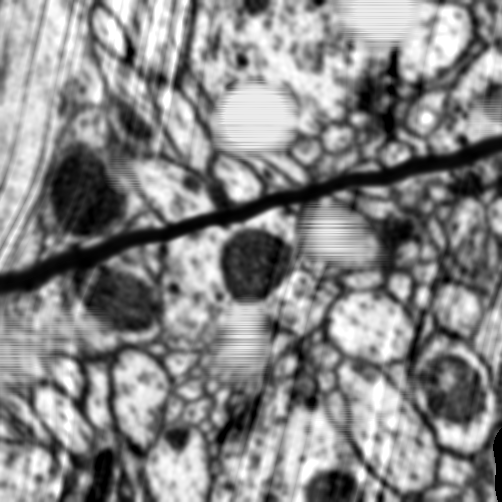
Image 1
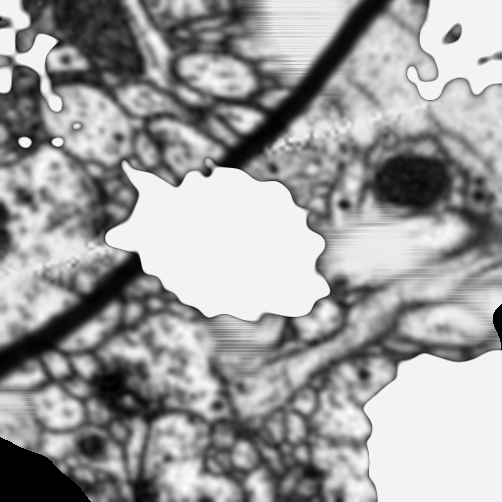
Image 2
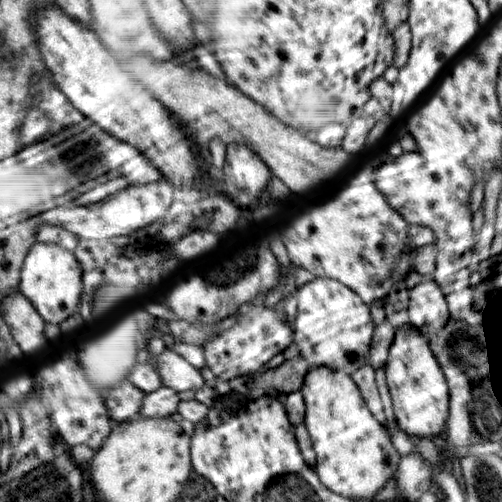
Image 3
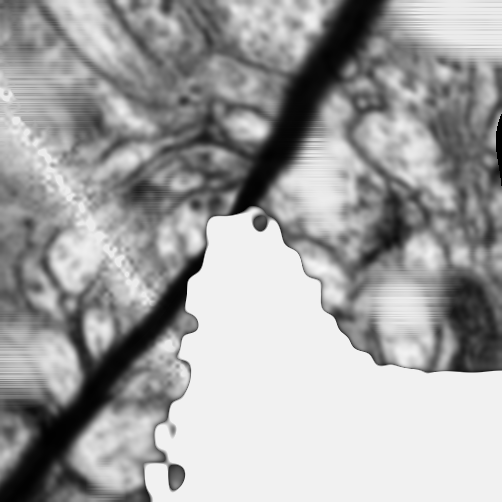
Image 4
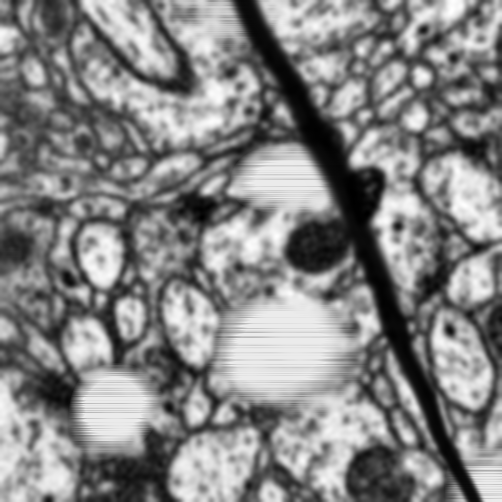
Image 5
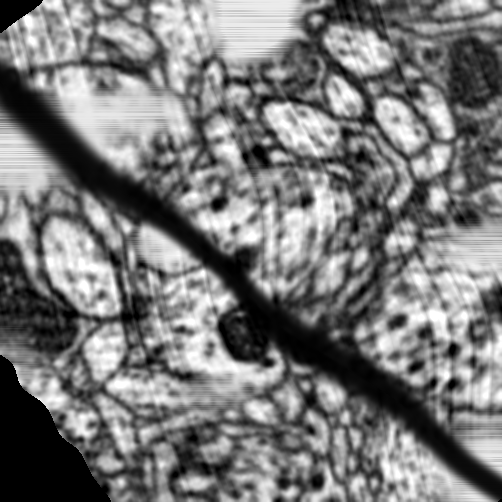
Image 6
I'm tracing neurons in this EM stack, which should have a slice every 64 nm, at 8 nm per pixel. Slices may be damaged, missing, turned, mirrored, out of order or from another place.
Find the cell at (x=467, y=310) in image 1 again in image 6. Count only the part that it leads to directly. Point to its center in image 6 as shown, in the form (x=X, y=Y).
(x=104, y=349)

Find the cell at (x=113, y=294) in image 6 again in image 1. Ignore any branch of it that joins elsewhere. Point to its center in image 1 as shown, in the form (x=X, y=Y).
(x=454, y=389)

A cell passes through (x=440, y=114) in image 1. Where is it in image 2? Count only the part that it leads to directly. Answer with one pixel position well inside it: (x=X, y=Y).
(x=258, y=486)

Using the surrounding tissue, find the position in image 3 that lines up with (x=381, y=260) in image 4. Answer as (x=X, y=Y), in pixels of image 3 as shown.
(x=390, y=305)

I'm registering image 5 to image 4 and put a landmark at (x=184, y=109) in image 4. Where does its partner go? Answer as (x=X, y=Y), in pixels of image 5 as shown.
(x=235, y=110)

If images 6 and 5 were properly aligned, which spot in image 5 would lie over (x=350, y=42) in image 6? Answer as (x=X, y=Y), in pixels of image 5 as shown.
(x=85, y=351)

